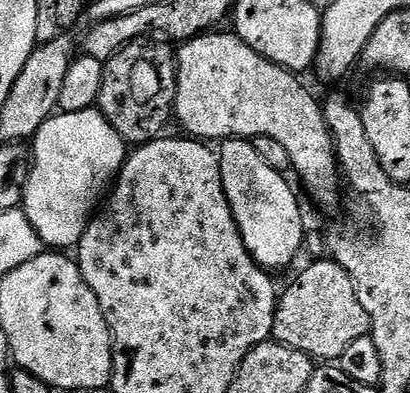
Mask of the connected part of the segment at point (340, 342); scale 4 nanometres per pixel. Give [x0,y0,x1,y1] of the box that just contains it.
[272,262,369,364]

